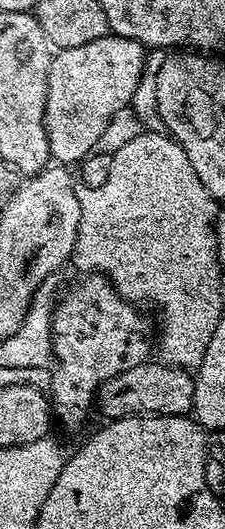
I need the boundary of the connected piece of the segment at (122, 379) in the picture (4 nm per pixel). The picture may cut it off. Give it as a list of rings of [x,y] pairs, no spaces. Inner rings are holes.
[[[153,361],[140,362],[135,368],[127,368],[119,376],[101,383],[95,395],[95,406],[106,414],[106,419],[147,414],[188,415],[192,411],[194,375],[179,366]]]

